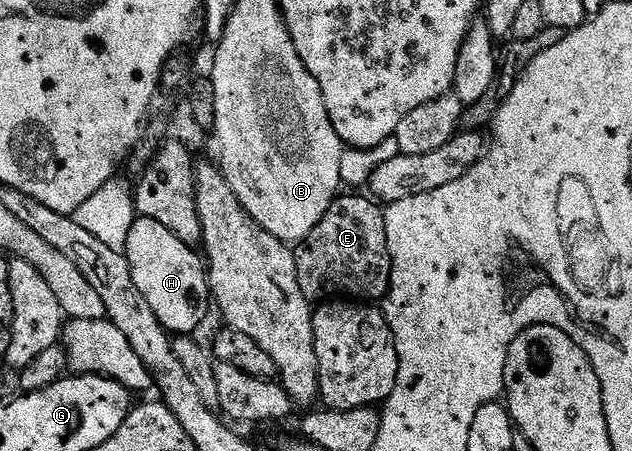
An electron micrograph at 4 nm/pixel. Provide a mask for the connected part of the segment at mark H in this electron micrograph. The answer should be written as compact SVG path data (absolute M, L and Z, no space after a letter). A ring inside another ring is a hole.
M137 216L131 226L131 234L127 234L127 246L124 253L131 266L131 278L135 278L135 286L139 286L139 294L143 294L143 298L147 298L151 310L155 310L155 318L159 318L159 322L170 334L196 333L196 328L204 322L209 308L211 312L211 293L207 268L202 257L198 253L197 257L193 252L196 251L190 245L175 238L175 234L171 234L171 230L167 230L167 226L155 222L155 218Z

